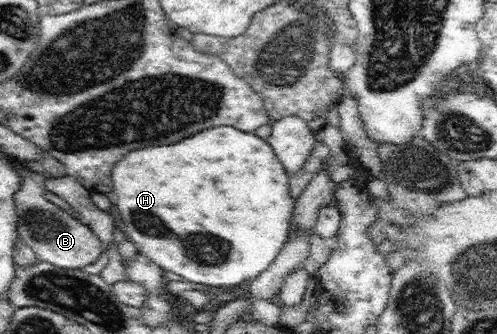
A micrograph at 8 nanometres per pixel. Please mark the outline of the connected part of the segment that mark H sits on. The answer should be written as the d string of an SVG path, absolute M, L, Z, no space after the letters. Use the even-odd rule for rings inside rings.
M223 125L194 133L192 137L186 137L184 141L178 141L174 145L152 145L152 147L136 149L136 151L128 153L122 161L116 163L116 167L111 173L111 180L113 181L113 191L118 196L117 207L122 215L123 232L127 239L136 244L140 254L148 257L165 271L172 271L172 273L180 275L185 281L214 287L238 285L243 281L249 282L268 269L291 235L291 217L295 199L289 192L289 176L267 140L252 132L246 133L235 127ZM192 239L196 239L200 243L172 243L172 241L192 241Z

